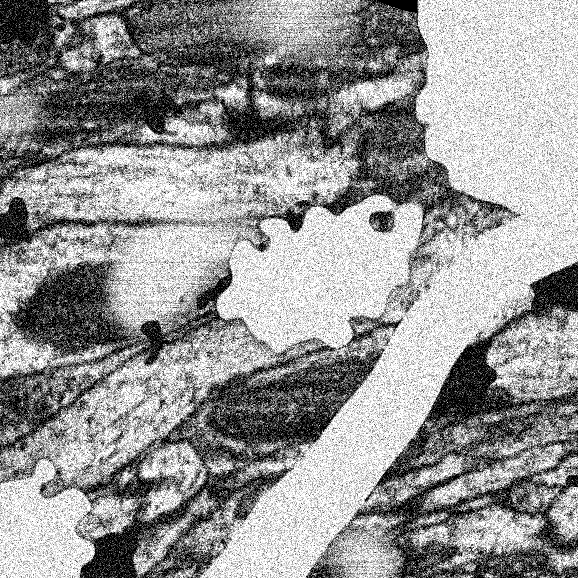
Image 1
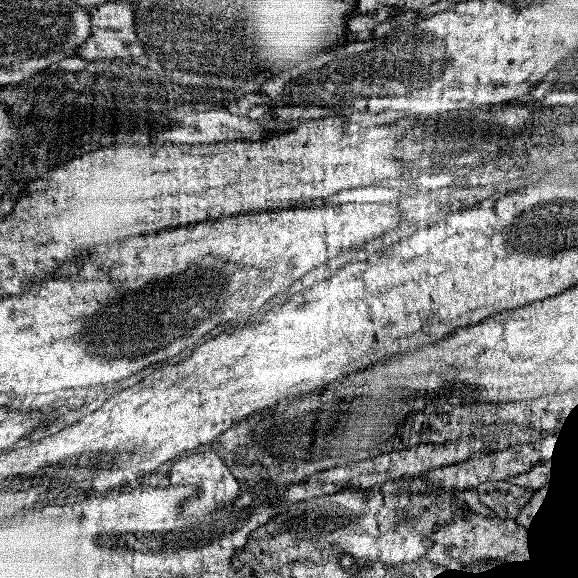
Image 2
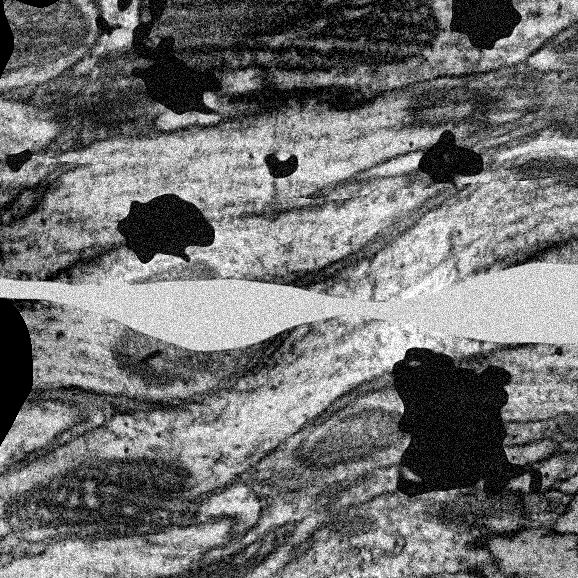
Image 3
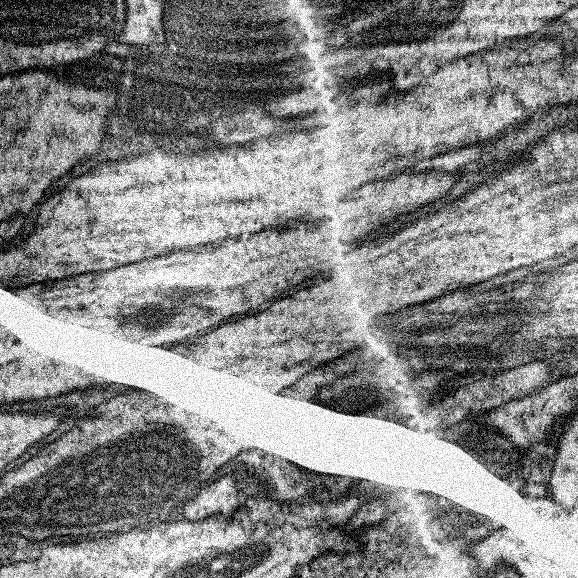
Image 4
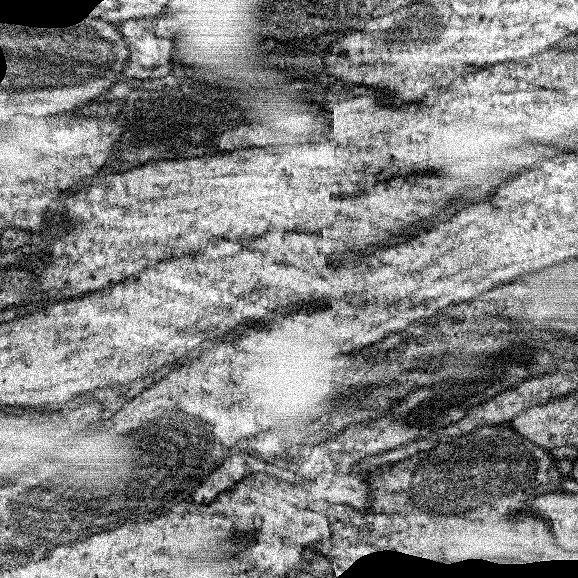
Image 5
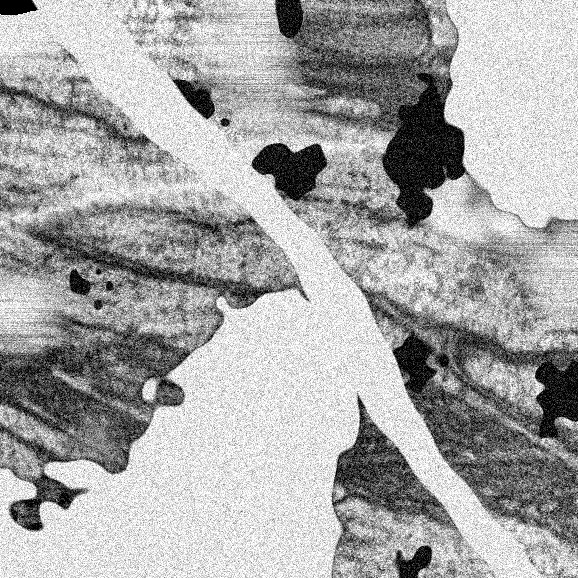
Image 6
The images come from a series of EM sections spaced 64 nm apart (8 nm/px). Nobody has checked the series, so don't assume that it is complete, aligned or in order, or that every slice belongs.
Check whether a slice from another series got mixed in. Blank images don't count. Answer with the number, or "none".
none

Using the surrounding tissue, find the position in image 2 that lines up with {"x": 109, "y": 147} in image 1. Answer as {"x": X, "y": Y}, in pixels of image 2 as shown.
{"x": 116, "y": 151}

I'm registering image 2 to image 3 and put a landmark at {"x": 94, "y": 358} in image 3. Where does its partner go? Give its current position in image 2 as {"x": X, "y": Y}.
{"x": 90, "y": 355}

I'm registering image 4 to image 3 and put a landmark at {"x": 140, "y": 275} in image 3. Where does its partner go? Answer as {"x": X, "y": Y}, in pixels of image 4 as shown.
{"x": 139, "y": 287}

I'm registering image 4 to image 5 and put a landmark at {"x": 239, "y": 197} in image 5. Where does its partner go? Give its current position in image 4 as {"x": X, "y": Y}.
{"x": 262, "y": 194}

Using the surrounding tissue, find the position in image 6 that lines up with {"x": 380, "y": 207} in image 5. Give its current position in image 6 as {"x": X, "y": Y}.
{"x": 182, "y": 239}

